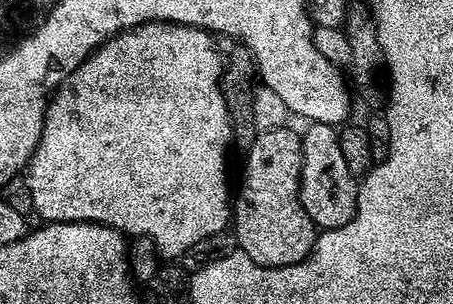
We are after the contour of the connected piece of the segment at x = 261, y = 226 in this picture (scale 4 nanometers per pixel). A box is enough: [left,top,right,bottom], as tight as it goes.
[232,126,316,268]

